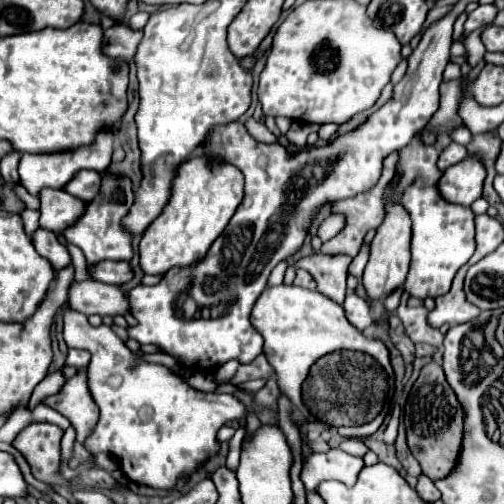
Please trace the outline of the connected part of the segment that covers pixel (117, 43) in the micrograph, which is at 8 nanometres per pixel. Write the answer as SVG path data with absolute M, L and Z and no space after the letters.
M118 24L104 32L104 52L108 56L120 56L128 62L134 58L134 50L142 40L142 30L132 30L128 24Z

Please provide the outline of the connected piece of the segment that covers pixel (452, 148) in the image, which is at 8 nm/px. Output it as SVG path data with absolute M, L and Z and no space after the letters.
M450 144L450 146L440 154L440 158L438 158L438 168L442 170L442 168L448 168L448 166L454 166L454 164L462 162L466 156L468 156L468 150L466 150L464 146L460 146L460 144Z

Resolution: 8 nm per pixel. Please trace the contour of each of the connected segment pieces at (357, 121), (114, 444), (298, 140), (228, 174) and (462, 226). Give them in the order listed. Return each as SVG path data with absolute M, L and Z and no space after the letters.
M366 110L366 112L362 112L362 114L356 114L356 116L354 116L350 122L342 124L342 126L340 126L340 128L338 128L338 130L332 134L332 138L330 138L328 142L334 142L334 140L336 140L340 134L346 134L346 132L352 132L352 130L356 130L360 124L364 124L364 122L368 120L368 116L370 116L370 114L372 114L370 110Z
M74 310L64 312L64 340L68 348L88 350L92 360L88 364L88 388L90 396L100 408L100 418L94 424L92 432L84 440L84 448L90 454L108 452L112 454L120 470L128 480L136 484L144 484L156 490L174 490L178 480L188 480L194 472L198 472L210 458L220 452L220 442L216 438L218 430L228 420L240 420L246 414L244 404L232 394L216 394L216 392L200 392L184 382L182 376L174 374L170 368L154 362L142 360L142 354L132 352L110 326L90 326L84 314Z
M304 124L300 130L288 130L288 132L284 134L284 138L286 138L292 146L296 146L298 150L302 150L302 148L306 146L306 136L308 136L310 132L314 132L314 130L318 130L318 126L314 126L314 124Z
M206 156L178 166L172 180L172 196L160 216L146 228L140 240L140 266L146 274L166 274L174 266L190 266L204 258L212 242L222 234L244 198L244 176L232 164L208 162Z
M408 186L402 196L402 204L412 218L412 262L404 290L422 300L438 298L450 290L458 268L464 266L474 254L474 214L470 208L442 202L436 186Z

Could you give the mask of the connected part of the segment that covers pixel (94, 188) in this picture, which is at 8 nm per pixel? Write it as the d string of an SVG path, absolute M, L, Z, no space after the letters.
M80 170L74 176L74 182L70 182L70 186L66 190L84 202L90 202L98 196L100 188L102 188L102 174L100 172Z

